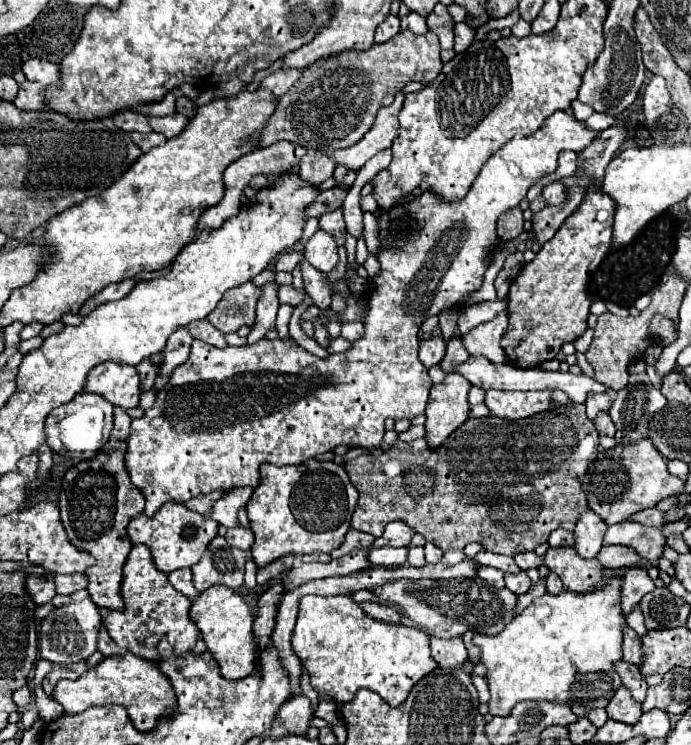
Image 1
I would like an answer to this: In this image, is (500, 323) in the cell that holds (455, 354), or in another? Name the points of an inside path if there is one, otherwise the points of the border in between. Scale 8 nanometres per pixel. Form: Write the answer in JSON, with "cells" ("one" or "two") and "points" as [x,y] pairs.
{"cells":"two","points":[[460,337],[462,344],[464,345],[464,348],[467,350],[469,356]]}

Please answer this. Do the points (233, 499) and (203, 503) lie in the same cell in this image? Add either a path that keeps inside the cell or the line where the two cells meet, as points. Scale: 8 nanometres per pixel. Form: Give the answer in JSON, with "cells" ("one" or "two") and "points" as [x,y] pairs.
{"cells":"two","points":[[210,517],[214,504],[223,496],[223,493]]}

